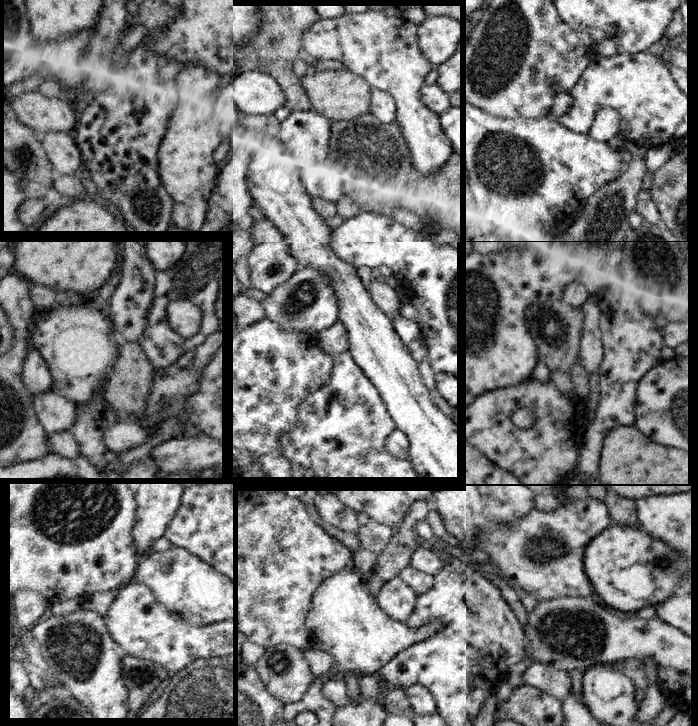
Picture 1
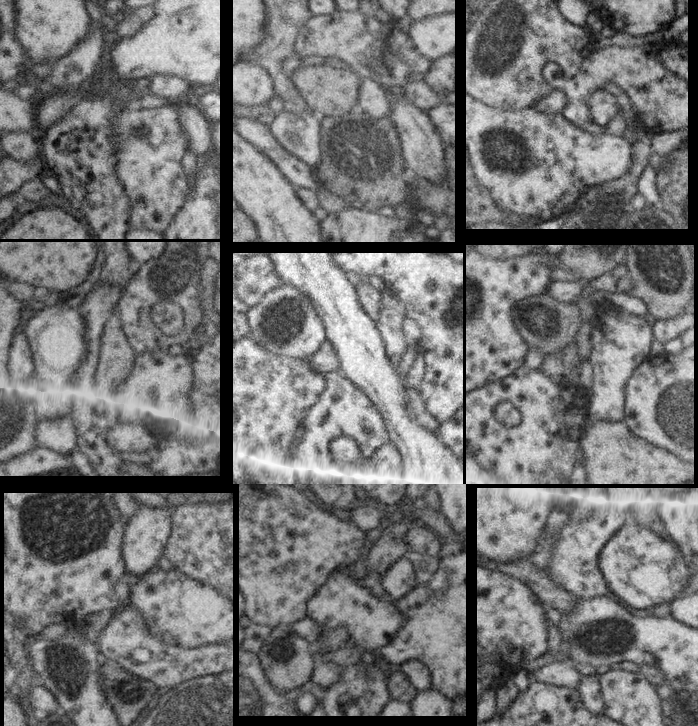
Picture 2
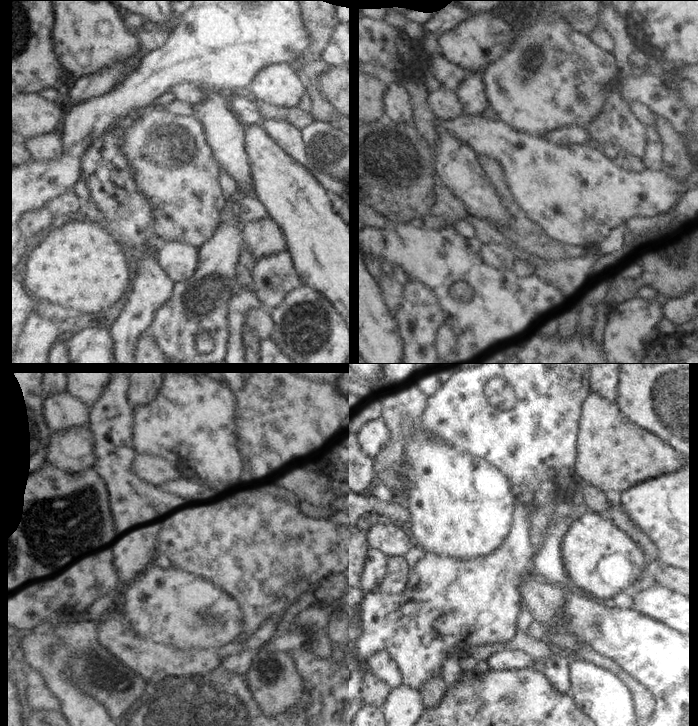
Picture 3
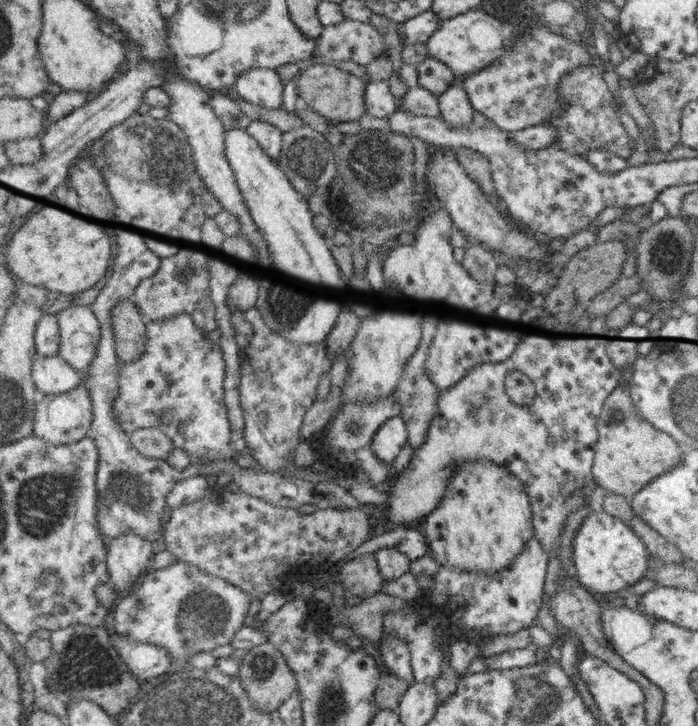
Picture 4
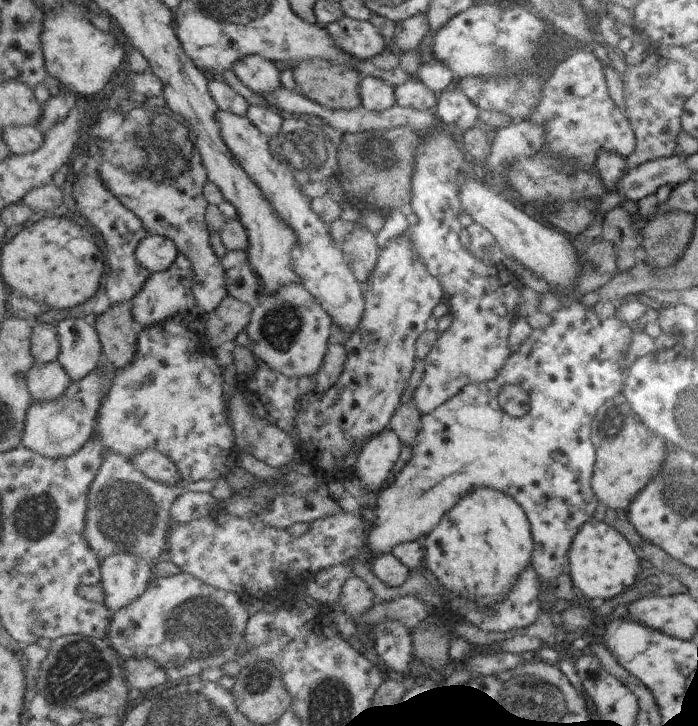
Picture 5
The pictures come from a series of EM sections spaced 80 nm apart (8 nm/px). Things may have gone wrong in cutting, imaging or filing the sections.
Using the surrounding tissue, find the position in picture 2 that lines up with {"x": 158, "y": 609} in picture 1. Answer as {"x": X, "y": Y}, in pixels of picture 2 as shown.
{"x": 151, "y": 624}

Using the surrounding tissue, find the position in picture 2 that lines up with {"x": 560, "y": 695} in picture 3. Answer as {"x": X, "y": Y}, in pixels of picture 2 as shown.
{"x": 591, "y": 704}

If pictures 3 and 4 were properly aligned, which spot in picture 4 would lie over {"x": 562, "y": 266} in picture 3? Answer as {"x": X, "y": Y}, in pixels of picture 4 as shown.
{"x": 540, "y": 262}

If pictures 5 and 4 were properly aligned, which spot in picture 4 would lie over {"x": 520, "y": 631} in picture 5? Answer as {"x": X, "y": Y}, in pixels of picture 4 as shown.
{"x": 521, "y": 624}

